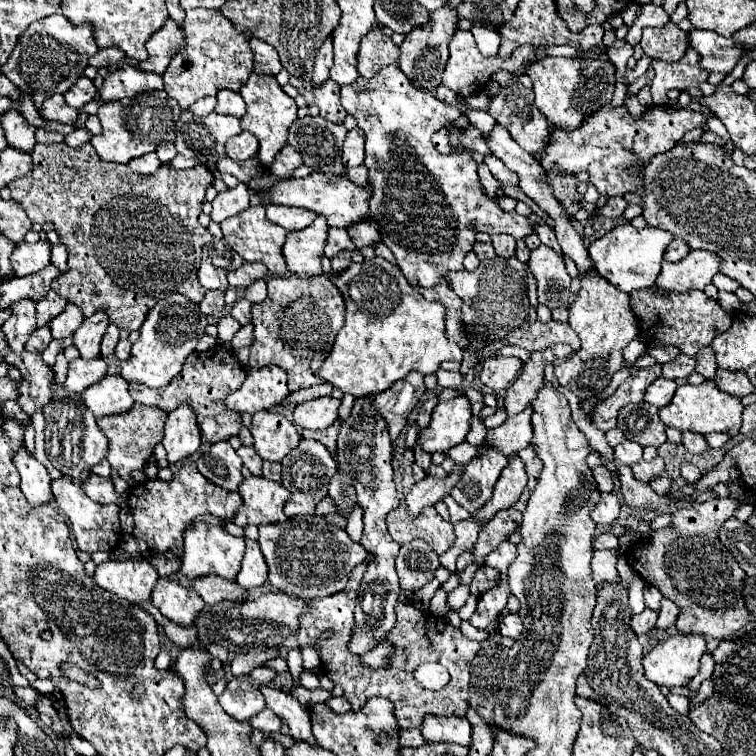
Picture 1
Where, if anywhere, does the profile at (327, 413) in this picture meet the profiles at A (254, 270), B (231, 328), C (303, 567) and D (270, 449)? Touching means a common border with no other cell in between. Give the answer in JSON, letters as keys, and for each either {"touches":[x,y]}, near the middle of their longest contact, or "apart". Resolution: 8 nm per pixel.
{"A":"apart","B":"apart","C":"apart","D":{"touches":[295,425]}}

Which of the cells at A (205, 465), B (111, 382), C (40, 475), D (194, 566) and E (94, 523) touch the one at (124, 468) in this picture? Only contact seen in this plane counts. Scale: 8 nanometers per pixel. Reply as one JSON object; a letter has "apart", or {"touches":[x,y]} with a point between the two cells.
{"A":"apart","B":{"touches":[116,413]},"C":"apart","D":"apart","E":"apart"}

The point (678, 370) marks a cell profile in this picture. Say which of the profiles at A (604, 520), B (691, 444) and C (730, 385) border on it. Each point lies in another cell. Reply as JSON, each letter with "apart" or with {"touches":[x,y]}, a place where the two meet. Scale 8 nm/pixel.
{"A":"apart","B":"apart","C":"apart"}

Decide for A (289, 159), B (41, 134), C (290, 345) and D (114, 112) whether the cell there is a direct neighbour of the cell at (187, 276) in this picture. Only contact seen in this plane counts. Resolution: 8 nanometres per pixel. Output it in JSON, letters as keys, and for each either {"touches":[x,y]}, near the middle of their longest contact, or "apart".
{"A":"apart","B":{"touches":[50,143]},"C":"apart","D":{"touches":[103,158]}}

